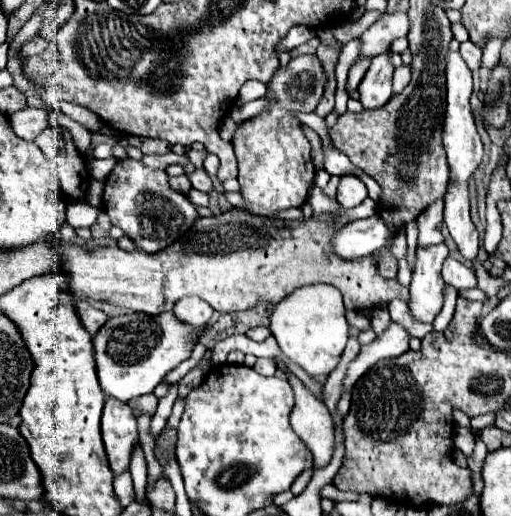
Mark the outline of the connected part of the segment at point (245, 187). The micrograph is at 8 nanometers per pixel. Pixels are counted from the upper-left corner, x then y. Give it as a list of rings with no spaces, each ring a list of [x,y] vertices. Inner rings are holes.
[[[316,54],[294,56],[288,66],[276,70],[270,80],[276,102],[268,106],[266,112],[246,120],[234,136],[232,144],[240,168],[240,194],[246,204],[242,210],[248,214],[276,218],[280,210],[300,208],[306,202],[316,170],[310,158],[310,143],[301,129],[301,122],[292,116],[292,112],[314,112],[324,94],[326,82],[326,72]]]

